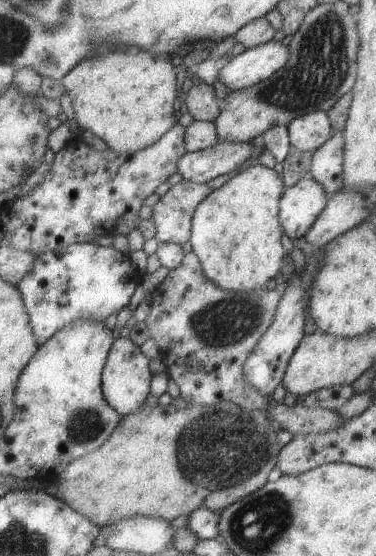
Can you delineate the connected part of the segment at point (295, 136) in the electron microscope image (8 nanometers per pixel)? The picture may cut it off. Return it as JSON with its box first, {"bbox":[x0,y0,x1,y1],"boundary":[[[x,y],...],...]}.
{"bbox":[287,111,333,154],"boundary":[[[314,111],[293,118],[287,125],[291,147],[311,152],[311,154],[328,140],[333,128],[324,111]]]}

